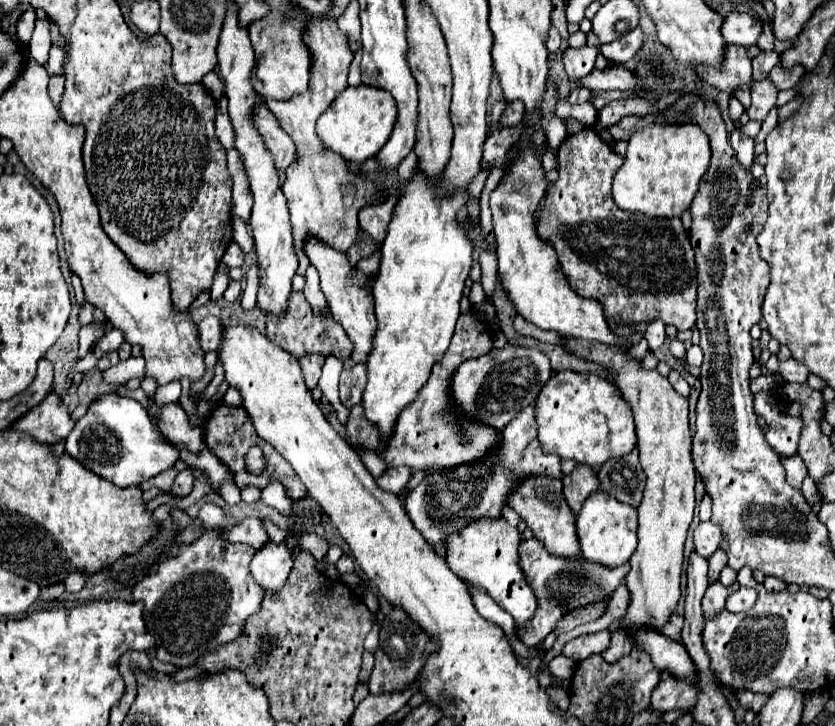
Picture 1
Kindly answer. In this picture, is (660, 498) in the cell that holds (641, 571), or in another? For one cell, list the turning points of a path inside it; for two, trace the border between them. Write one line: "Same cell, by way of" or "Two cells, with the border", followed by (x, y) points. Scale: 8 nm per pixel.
Same cell, by way of (651, 534)

